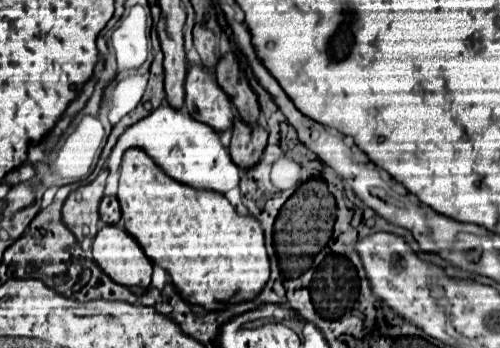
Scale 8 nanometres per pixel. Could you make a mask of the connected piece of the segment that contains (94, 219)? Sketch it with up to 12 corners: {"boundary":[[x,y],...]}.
{"boundary":[[108,170],[70,192],[64,224],[78,240],[96,236]]}

